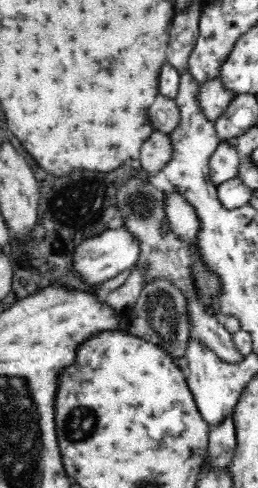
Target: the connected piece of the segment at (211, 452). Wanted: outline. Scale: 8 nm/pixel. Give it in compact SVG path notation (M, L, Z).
M229 415L218 425L210 427L205 467L211 469L227 467L234 456L236 444L235 423L232 415Z

